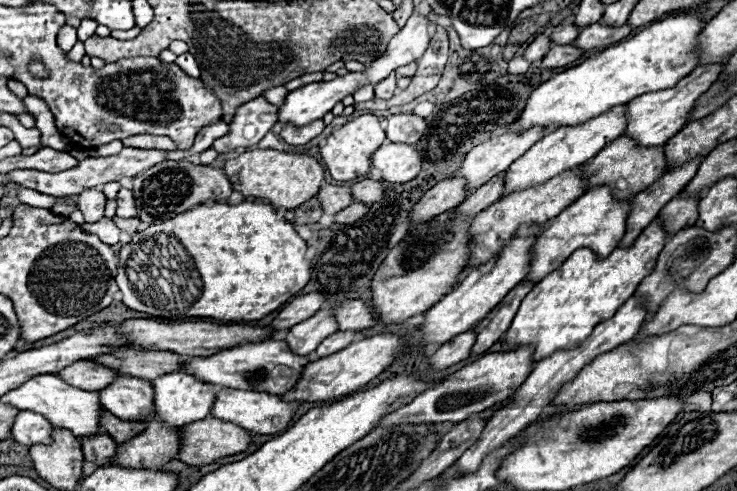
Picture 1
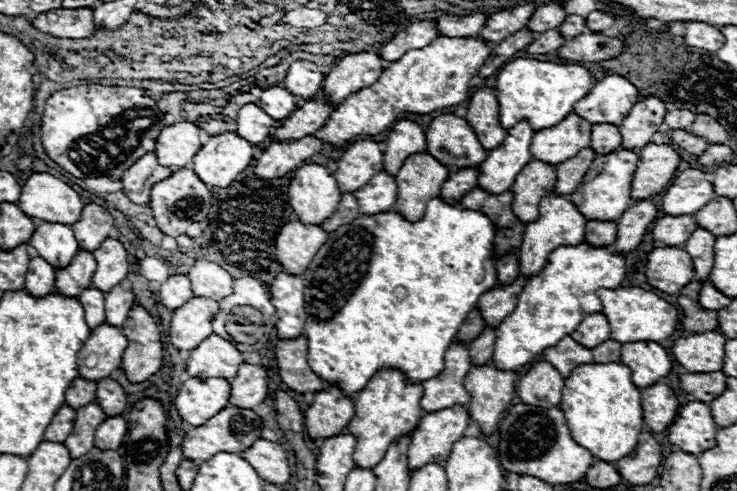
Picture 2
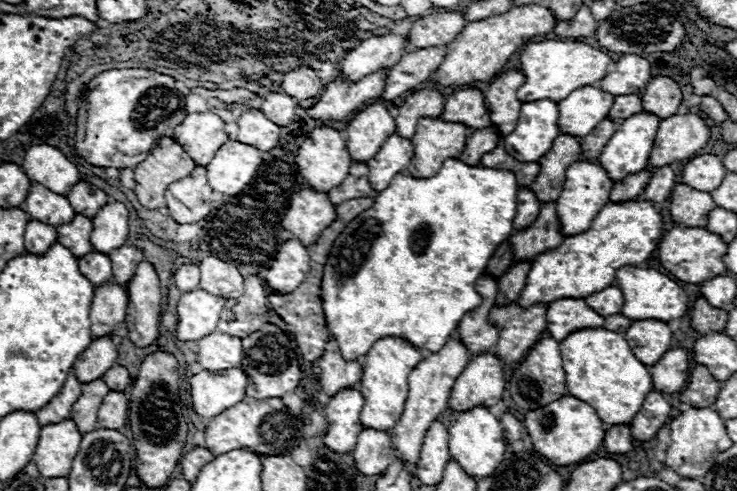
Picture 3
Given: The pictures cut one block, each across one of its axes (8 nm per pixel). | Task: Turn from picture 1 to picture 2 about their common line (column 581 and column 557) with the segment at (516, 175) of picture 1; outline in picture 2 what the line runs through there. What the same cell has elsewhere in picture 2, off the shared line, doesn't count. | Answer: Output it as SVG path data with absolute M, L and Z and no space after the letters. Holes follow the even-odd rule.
M570 114L560 124L536 132L532 138L532 156L534 160L552 166L562 164L564 160L576 156L582 148L588 148L590 132L592 126L586 120Z

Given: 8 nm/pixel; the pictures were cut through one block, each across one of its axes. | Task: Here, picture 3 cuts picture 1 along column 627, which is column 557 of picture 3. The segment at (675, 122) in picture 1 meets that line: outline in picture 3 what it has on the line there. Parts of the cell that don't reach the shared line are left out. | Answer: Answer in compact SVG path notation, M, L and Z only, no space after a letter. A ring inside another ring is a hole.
M536 100L522 104L518 124L512 134L504 136L504 148L520 162L536 162L544 156L558 130L558 104L552 100Z

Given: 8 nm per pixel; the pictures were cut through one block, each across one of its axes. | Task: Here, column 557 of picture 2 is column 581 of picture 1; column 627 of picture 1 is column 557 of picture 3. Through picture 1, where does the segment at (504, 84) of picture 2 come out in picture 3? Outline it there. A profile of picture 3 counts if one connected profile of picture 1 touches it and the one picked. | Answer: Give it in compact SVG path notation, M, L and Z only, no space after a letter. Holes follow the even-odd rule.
M542 40L542 42L530 42L520 52L522 62L522 74L526 76L524 84L518 88L516 98L520 102L534 102L534 100L552 100L560 102L570 96L570 92L594 86L598 80L602 80L608 74L610 58L584 42L576 40Z

